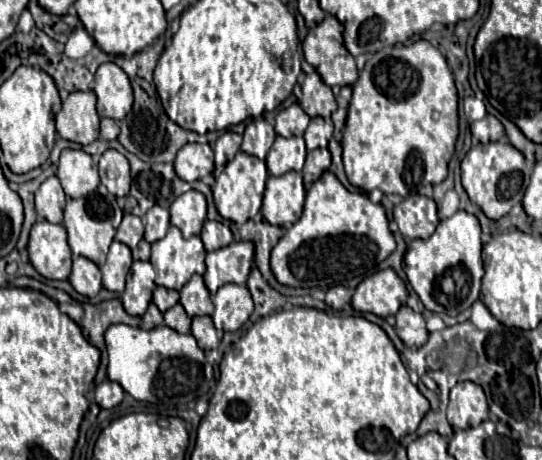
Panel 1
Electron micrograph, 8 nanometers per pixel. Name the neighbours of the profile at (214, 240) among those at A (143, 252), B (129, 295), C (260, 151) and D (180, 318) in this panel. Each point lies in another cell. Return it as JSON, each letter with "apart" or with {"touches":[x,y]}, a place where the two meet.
{"A":"apart","B":"apart","C":"apart","D":"apart"}

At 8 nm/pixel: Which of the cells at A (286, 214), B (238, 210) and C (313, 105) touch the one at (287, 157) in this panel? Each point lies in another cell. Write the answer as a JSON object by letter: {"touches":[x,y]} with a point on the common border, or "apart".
{"A":{"touches":[285,173]},"B":{"touches":[266,167]},"C":"apart"}

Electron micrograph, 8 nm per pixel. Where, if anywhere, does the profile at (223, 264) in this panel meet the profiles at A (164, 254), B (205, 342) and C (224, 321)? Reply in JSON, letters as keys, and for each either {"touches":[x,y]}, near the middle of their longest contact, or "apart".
{"A":{"touches":[204,264]},"B":"apart","C":{"touches":[228,283]}}

